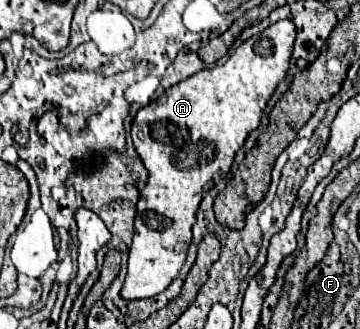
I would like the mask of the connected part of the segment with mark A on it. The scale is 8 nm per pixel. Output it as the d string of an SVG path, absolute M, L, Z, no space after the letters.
M288 19L278 21L278 23L270 25L270 27L266 27L262 33L252 35L250 39L246 39L246 41L228 57L228 61L226 61L224 65L206 67L206 69L202 69L202 71L190 75L188 79L184 79L184 81L172 85L172 87L166 91L166 95L164 95L162 99L158 99L158 101L146 105L146 107L142 107L142 109L136 113L136 117L134 117L134 121L132 121L132 131L130 131L130 133L132 133L132 141L134 141L136 153L140 155L140 159L142 159L146 171L148 171L148 181L146 181L146 187L140 191L140 199L138 199L138 203L136 203L134 237L132 237L132 245L130 245L128 273L126 273L122 291L120 291L120 297L122 297L122 299L132 301L132 299L154 297L154 295L158 295L160 291L164 291L164 289L172 283L172 279L178 275L178 271L182 269L184 259L186 259L186 249L188 249L188 245L190 245L190 241L192 241L192 225L194 225L194 221L196 221L196 209L198 209L202 197L208 193L208 189L210 189L216 181L220 181L220 179L230 171L230 165L232 165L232 161L234 161L234 155L236 155L238 147L244 143L244 139L248 137L248 133L260 125L260 113L262 113L262 109L266 107L266 103L268 103L272 91L276 89L276 85L284 79L284 75L286 75L286 71L288 71L288 63L290 63L292 49L294 49L294 39L296 39L296 27L294 27L294 23L288 21Z

